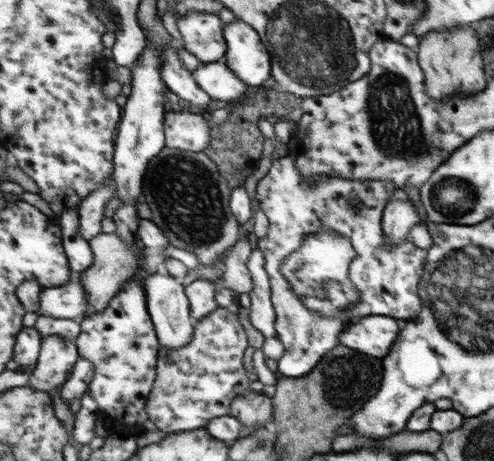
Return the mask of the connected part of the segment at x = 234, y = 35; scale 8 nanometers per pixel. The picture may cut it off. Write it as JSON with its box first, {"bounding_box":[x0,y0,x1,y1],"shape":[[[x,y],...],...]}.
{"bounding_box":[223,19,272,86],"shape":[[[238,19],[226,24],[224,33],[226,43],[228,43],[228,53],[223,58],[226,66],[246,84],[263,86],[264,81],[272,77],[271,60],[258,33],[250,25]]]}

